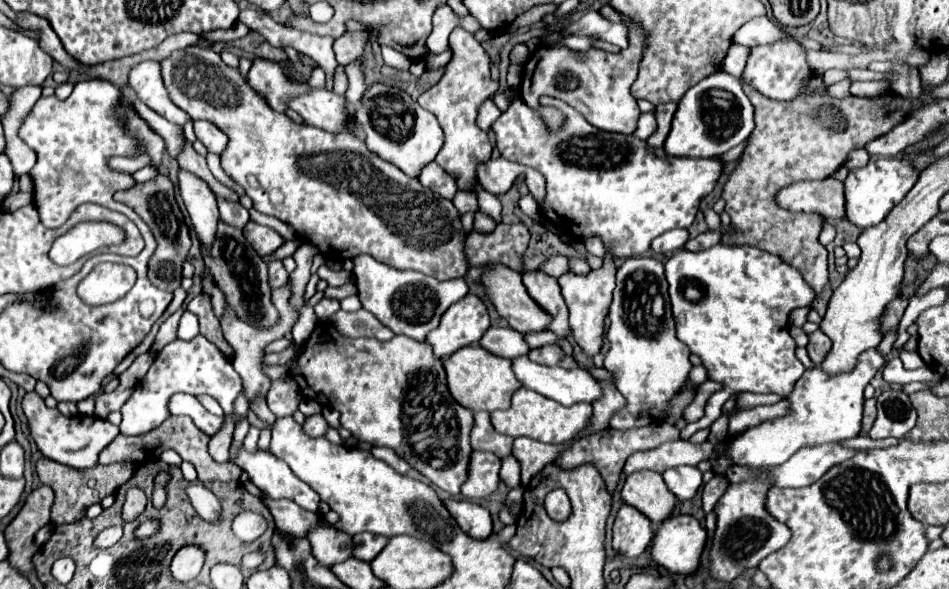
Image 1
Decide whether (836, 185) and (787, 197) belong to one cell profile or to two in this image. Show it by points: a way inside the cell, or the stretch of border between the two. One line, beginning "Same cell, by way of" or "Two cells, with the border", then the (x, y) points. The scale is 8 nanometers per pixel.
Same cell, by way of (791, 196)

